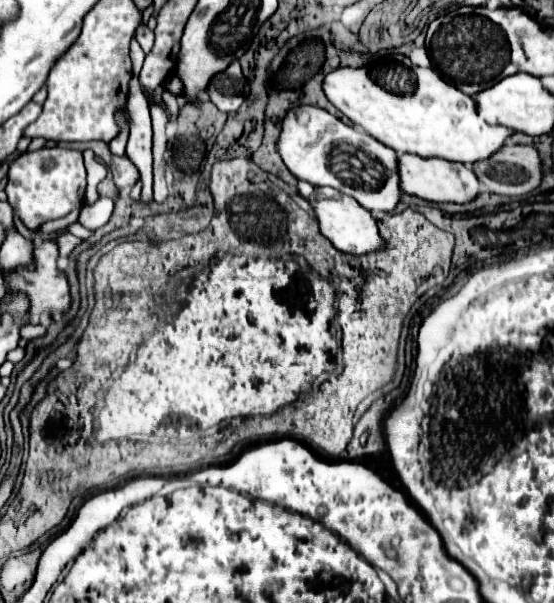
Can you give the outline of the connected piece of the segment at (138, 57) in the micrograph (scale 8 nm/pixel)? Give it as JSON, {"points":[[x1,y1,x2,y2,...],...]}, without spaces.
{"points":[[135,36,132,37,130,43,130,57,132,61,134,77,138,77,143,66,145,53,143,52,137,40,135,39]]}

